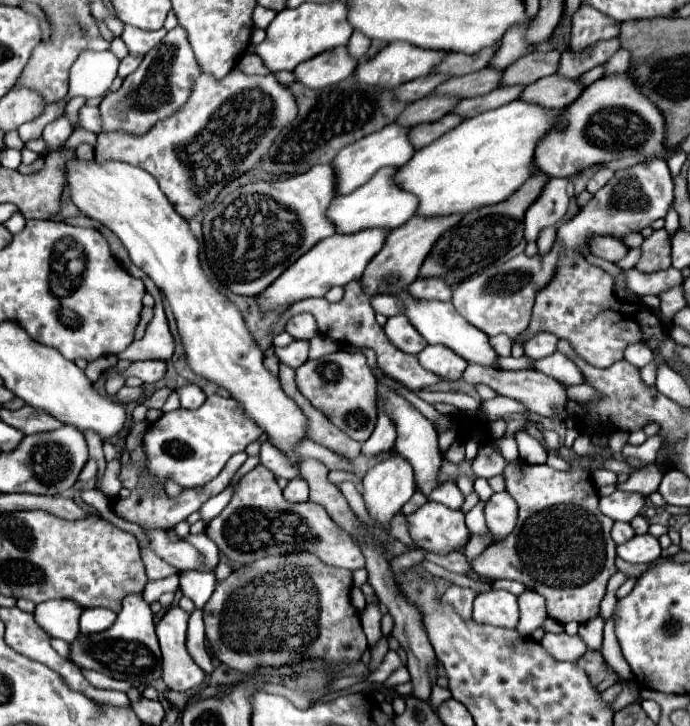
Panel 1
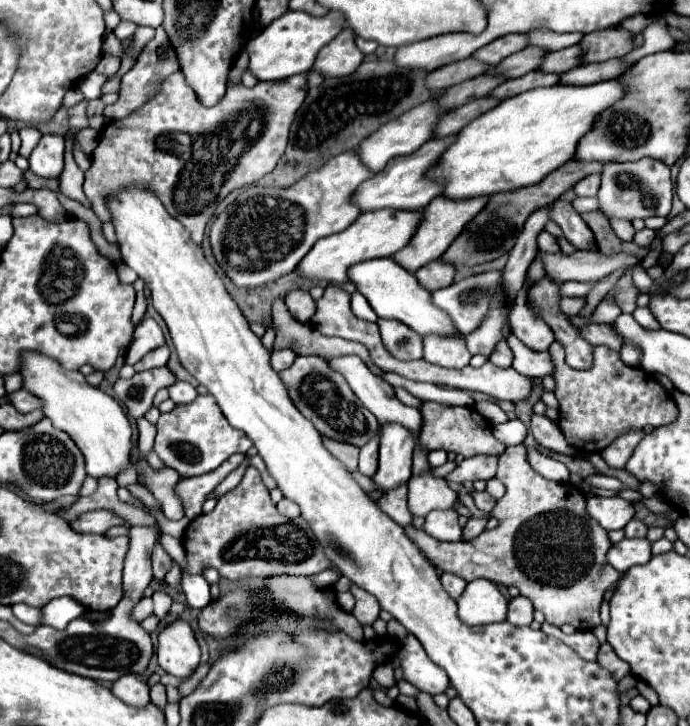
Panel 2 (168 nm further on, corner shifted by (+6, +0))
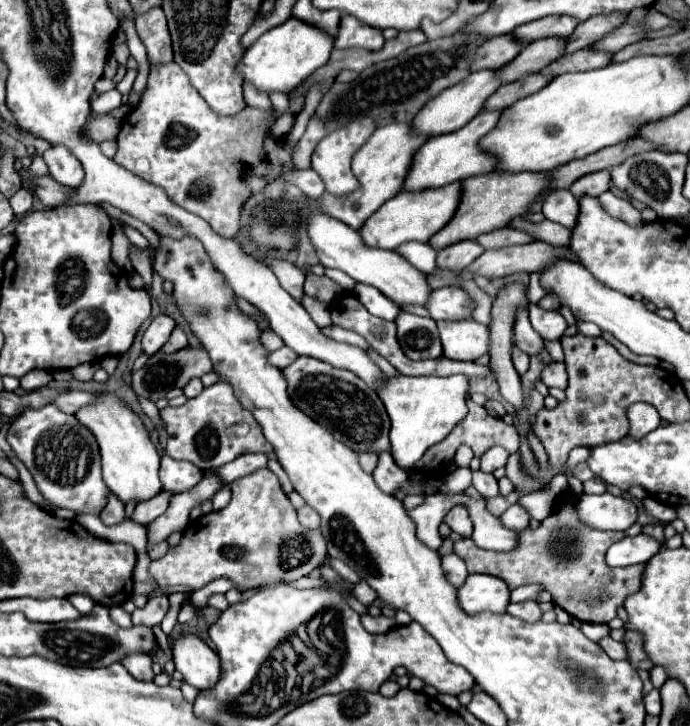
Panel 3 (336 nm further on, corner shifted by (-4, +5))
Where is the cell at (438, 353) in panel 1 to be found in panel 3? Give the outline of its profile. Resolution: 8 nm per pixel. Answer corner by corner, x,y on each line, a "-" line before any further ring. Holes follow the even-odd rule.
474,318
440,320
438,332
444,356
450,360
476,360
488,352
488,326
478,324

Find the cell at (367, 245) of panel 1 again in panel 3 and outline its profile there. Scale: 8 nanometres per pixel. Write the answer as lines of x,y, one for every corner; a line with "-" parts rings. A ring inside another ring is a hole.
452,182
436,190
420,190
420,192
402,190
388,202
384,202
380,210
368,218
368,222
362,226
362,238
368,246
384,250
396,250
400,244
410,240
428,242
438,230
442,230
452,220
460,204
460,196
462,196
462,182

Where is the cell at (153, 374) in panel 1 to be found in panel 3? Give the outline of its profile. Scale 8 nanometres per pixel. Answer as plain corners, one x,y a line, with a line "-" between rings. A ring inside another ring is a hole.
174,328
174,332
172,332
172,336
170,336
170,340
164,344
164,352
176,352
176,350
182,350
184,346
186,346
188,342
186,342
186,334
184,334
184,330
182,328

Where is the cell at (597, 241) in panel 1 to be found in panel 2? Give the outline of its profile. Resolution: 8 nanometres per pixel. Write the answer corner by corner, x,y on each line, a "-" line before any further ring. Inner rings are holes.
558,199
550,211
550,219
556,221
562,231
564,237
576,247
576,249
586,249
592,251
596,249
596,239
592,229
582,221
582,217
574,211
574,207
570,205
570,201
566,199

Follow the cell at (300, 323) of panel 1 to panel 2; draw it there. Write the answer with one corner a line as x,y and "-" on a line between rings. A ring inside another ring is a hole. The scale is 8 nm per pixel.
292,291
286,295
286,307
290,311
290,315
298,321
298,323
310,323
314,311
316,311
316,305
314,305
314,299
310,297
308,291

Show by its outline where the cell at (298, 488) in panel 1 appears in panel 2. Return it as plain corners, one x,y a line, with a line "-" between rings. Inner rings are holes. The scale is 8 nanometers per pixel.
282,499
276,507
278,507
278,511
280,511
282,515
286,515
288,519
296,519
296,517
300,515
300,507
298,507
294,501
290,501
290,499

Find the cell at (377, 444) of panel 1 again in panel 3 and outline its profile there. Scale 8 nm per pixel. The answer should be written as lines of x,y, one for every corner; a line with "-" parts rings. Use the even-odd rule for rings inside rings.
380,452
378,456
380,456
380,460
378,460
378,466
376,466
372,476
382,492
394,494
408,480
408,474
404,470
400,470
396,466
396,462
392,462
390,452

